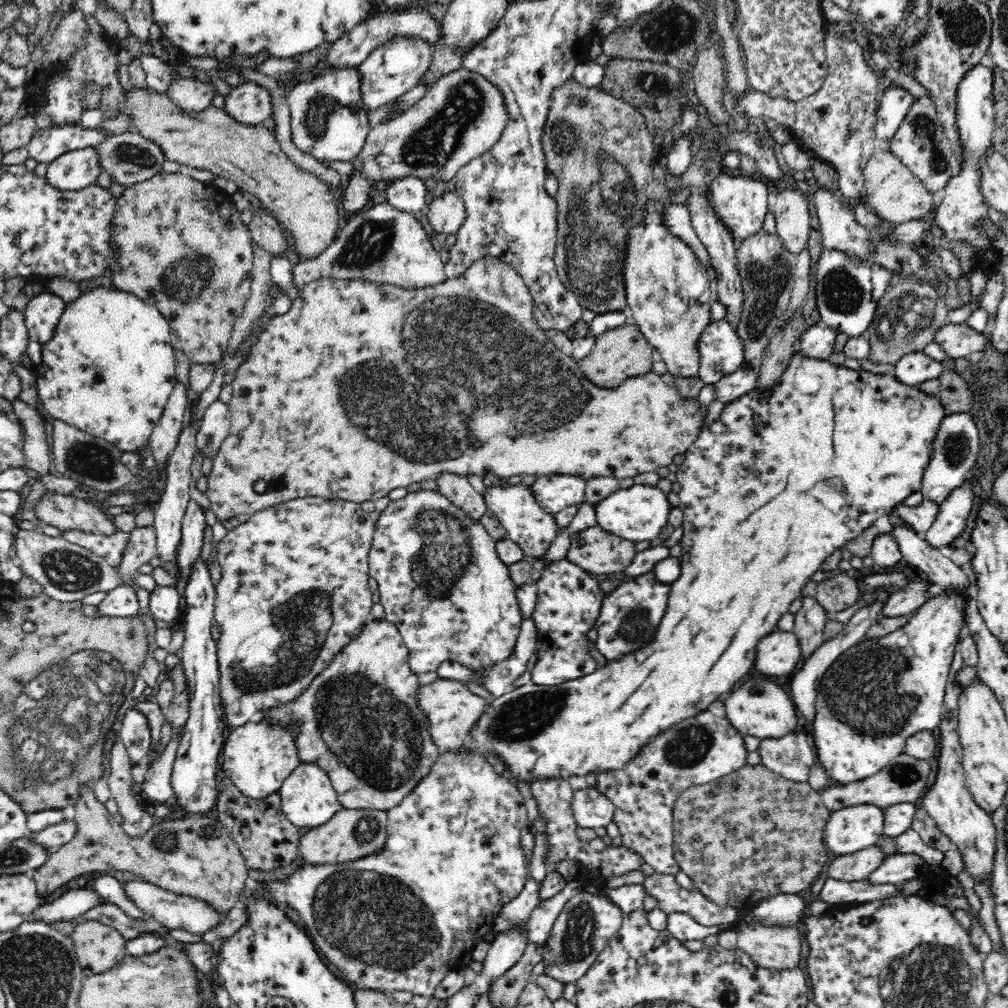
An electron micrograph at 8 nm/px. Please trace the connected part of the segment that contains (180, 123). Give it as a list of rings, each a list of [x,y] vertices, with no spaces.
[[[133,89],[127,92],[127,97],[122,115],[132,115],[134,131],[158,144],[168,160],[207,170],[214,176],[225,177],[234,182],[238,190],[253,197],[255,204],[262,211],[272,215],[281,224],[282,232],[288,232],[296,258],[304,260],[318,258],[335,241],[340,214],[338,214],[338,201],[334,199],[331,188],[316,174],[306,172],[288,159],[280,149],[272,131],[262,126],[241,124],[224,110],[213,105],[208,110],[184,111],[171,102],[167,93],[158,93],[152,89]]]

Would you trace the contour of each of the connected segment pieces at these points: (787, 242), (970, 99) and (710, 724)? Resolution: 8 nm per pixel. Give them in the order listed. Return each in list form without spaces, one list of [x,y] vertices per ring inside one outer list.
[[[799,182],[795,188],[783,188],[772,196],[770,210],[774,213],[777,235],[784,246],[795,255],[807,246],[810,234],[810,208]]]
[[[974,66],[959,84],[958,91],[956,92],[956,129],[958,129],[958,139],[960,139],[960,149],[962,152],[960,158],[957,159],[957,174],[947,183],[941,195],[937,197],[937,203],[934,210],[929,217],[928,225],[930,222],[935,222],[935,226],[942,231],[944,237],[949,241],[956,241],[964,243],[964,245],[972,245],[976,249],[976,258],[978,268],[984,273],[994,274],[998,272],[1001,265],[1002,255],[994,249],[991,245],[990,237],[986,233],[982,222],[988,218],[988,209],[990,208],[987,203],[986,197],[982,194],[982,170],[985,165],[985,160],[990,157],[993,146],[993,132],[995,121],[994,102],[992,97],[992,90],[994,86],[993,70],[986,68],[986,66]]]
[[[703,710],[698,714],[694,714],[694,716],[690,716],[690,718],[684,718],[684,720],[676,722],[676,724],[668,726],[668,728],[666,728],[666,730],[662,730],[662,732],[658,732],[658,734],[656,734],[656,736],[648,742],[648,744],[642,746],[640,750],[636,750],[636,756],[634,756],[632,760],[628,760],[624,768],[620,768],[620,770],[608,770],[608,772],[598,772],[594,787],[596,787],[599,792],[602,792],[602,794],[604,794],[613,803],[612,822],[616,824],[619,829],[622,844],[641,855],[643,860],[650,864],[655,872],[660,874],[676,875],[681,871],[678,861],[675,859],[673,847],[673,808],[676,800],[679,798],[679,795],[684,792],[684,790],[690,788],[691,786],[706,784],[708,782],[715,781],[717,778],[726,776],[727,774],[736,772],[736,770],[740,770],[740,768],[747,765],[747,754],[748,752],[745,747],[743,735],[737,731],[734,726],[732,726],[728,717],[717,716],[708,710]]]

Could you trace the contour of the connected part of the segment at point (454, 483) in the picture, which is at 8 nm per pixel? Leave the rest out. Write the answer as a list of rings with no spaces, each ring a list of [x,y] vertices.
[[[442,473],[437,478],[439,492],[452,502],[452,505],[464,511],[464,515],[473,522],[480,522],[487,511],[484,495],[472,488],[464,476]]]

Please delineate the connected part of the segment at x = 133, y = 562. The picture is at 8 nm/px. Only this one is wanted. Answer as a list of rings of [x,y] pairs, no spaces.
[[[153,525],[143,528],[136,526],[129,533],[124,560],[117,568],[124,585],[133,586],[133,579],[138,575],[139,569],[157,557],[156,544],[156,530]]]

